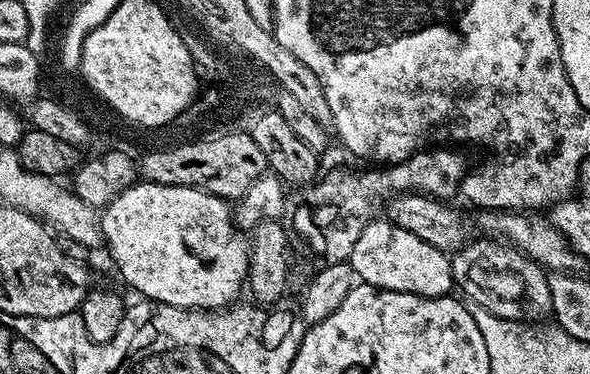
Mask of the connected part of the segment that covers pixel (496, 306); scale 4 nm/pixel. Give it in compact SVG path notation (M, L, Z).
M475 238L456 251L450 262L454 287L460 288L472 305L505 320L543 322L551 316L548 273L511 245L490 238Z

